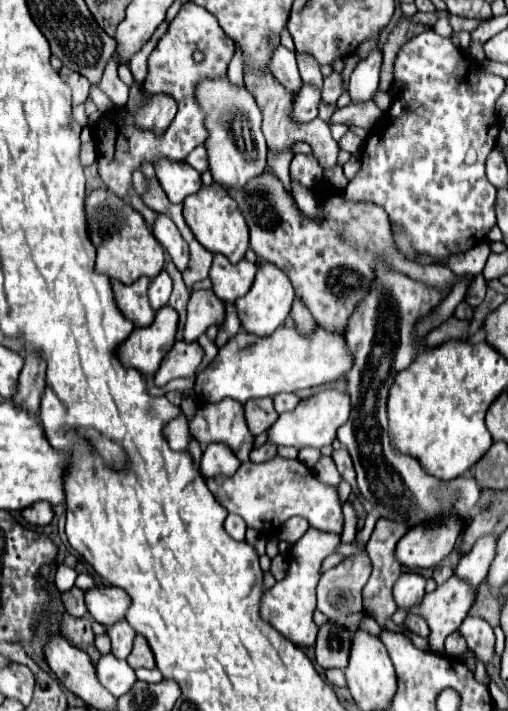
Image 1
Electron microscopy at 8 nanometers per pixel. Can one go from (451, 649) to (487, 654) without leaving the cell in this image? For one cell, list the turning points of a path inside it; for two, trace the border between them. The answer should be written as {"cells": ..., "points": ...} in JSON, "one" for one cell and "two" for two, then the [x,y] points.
{"cells":"two","points":[[458,631],[460,632],[460,635],[463,635],[463,638],[467,641],[468,651]]}

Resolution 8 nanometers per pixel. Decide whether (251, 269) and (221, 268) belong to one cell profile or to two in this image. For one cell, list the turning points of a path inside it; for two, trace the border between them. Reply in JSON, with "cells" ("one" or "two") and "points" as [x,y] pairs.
{"cells":"one","points":[[238,282]]}

